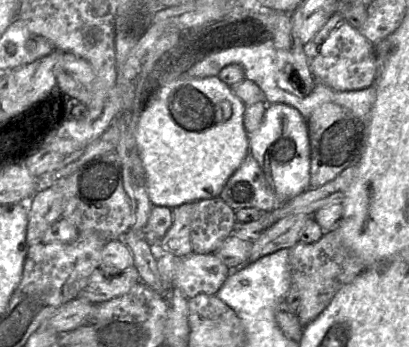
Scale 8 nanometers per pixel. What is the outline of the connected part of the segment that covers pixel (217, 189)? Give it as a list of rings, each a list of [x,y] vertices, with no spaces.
[[[217,76],[177,78],[151,94],[137,124],[136,144],[146,174],[148,198],[153,206],[173,209],[219,197],[227,180],[249,153],[249,139],[244,128],[245,107],[244,102]]]

